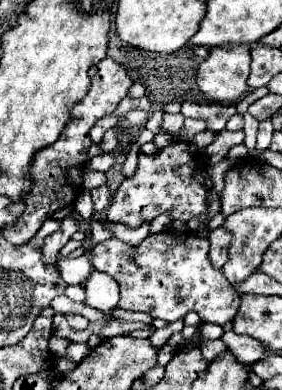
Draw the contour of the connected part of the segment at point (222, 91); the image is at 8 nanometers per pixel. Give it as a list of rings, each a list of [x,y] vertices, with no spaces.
[[[214,47],[210,49],[210,57],[202,61],[198,67],[196,83],[202,95],[214,103],[236,103],[250,91],[248,87],[248,73],[250,73],[250,47]]]

